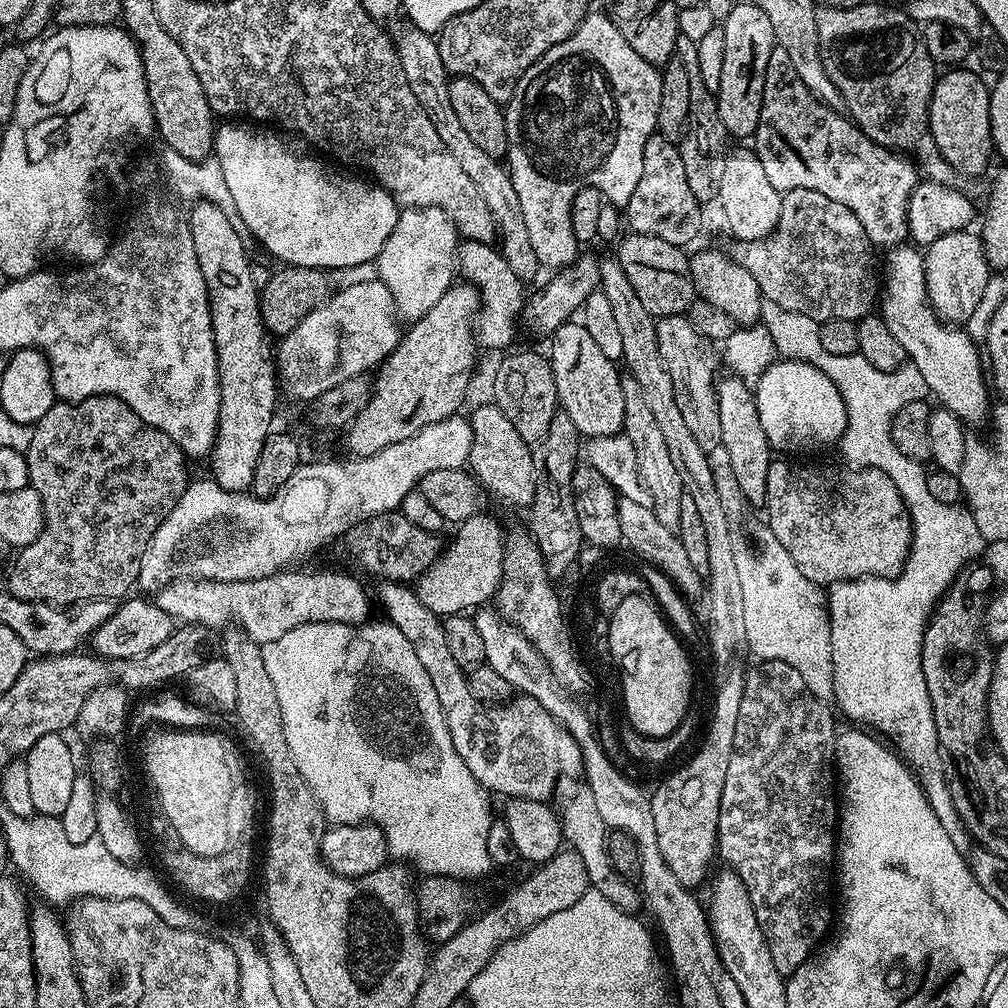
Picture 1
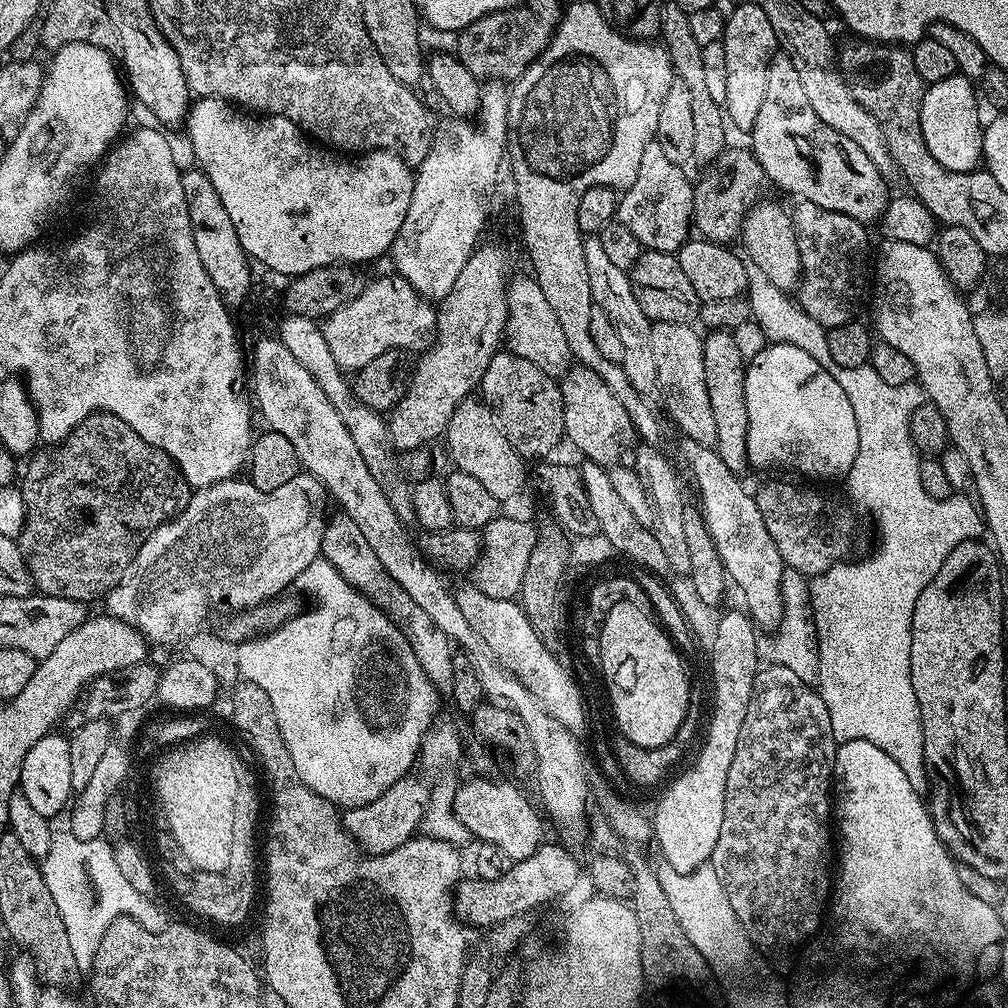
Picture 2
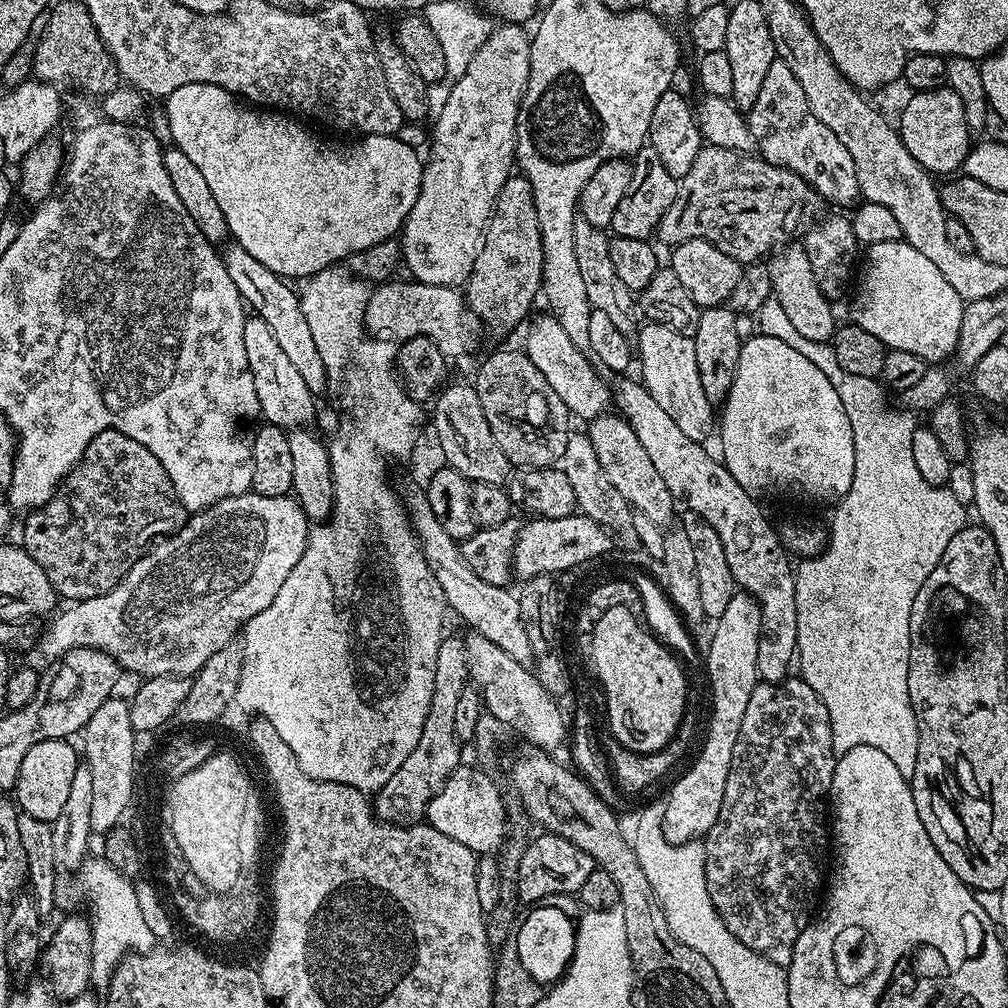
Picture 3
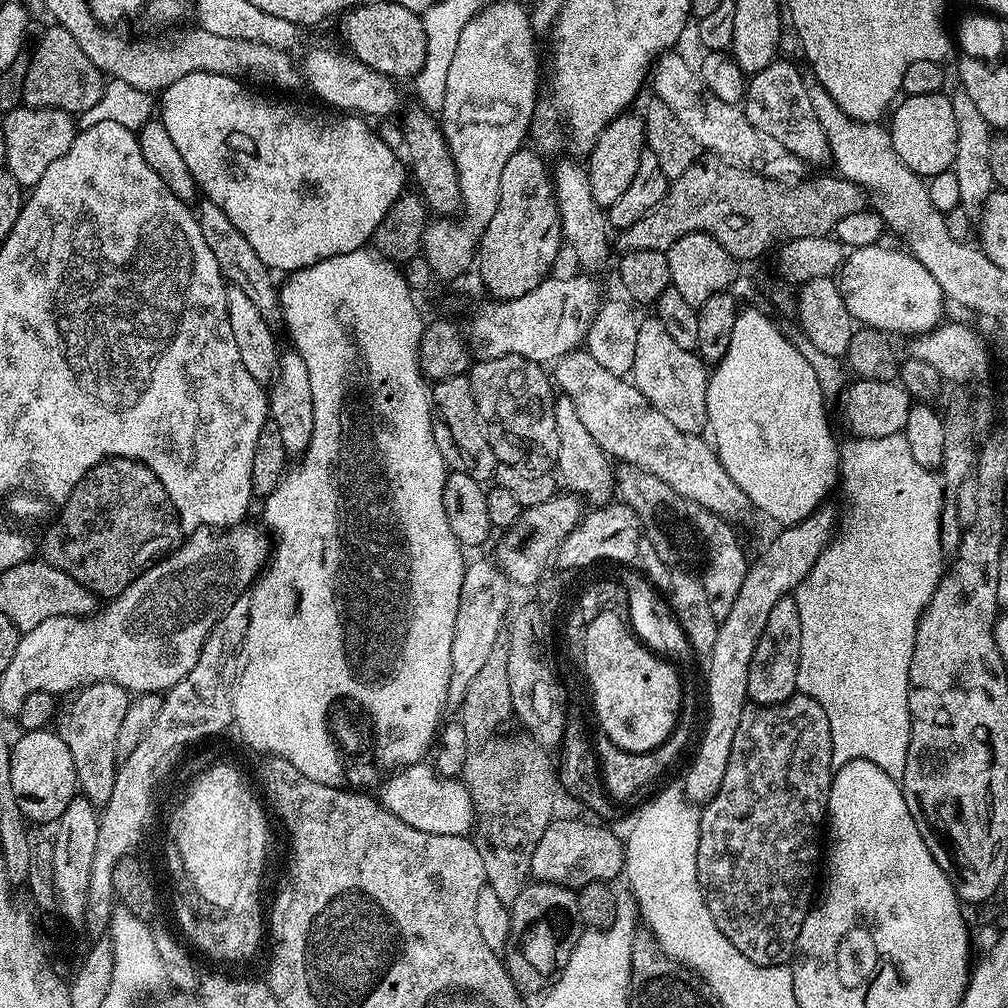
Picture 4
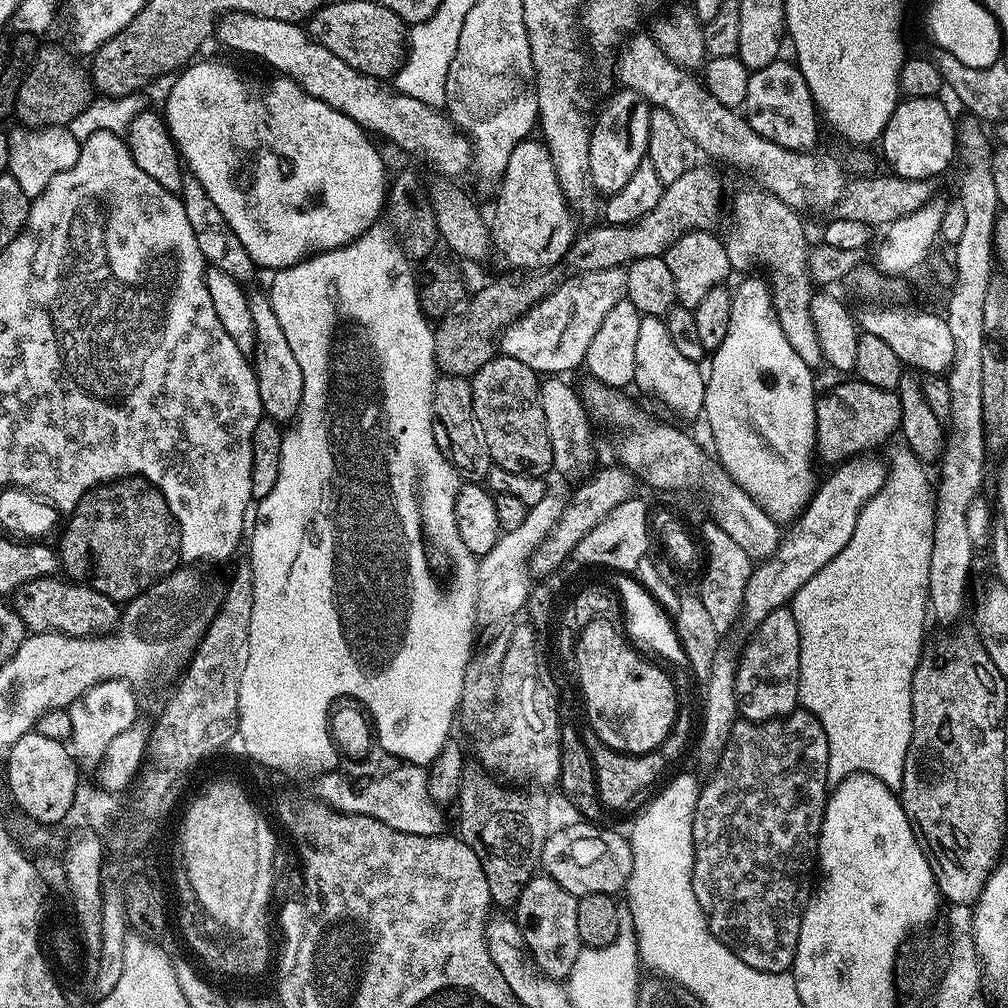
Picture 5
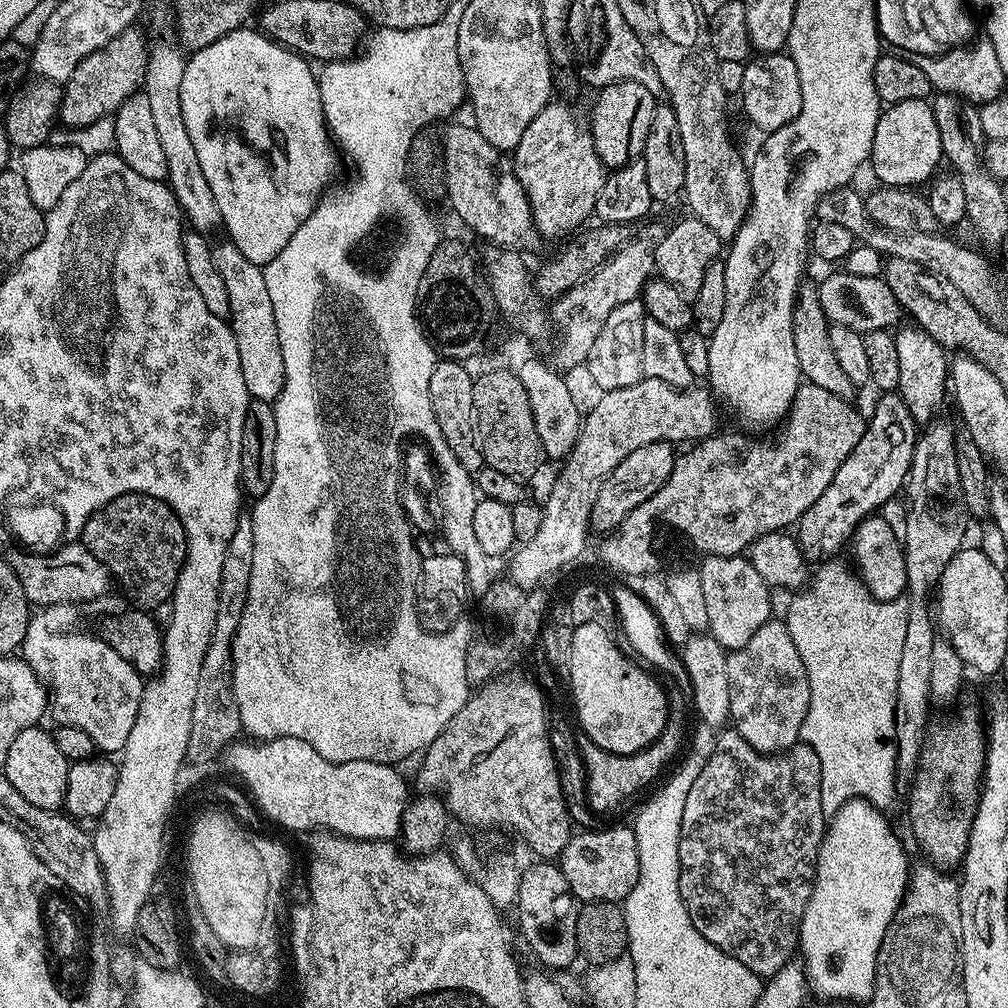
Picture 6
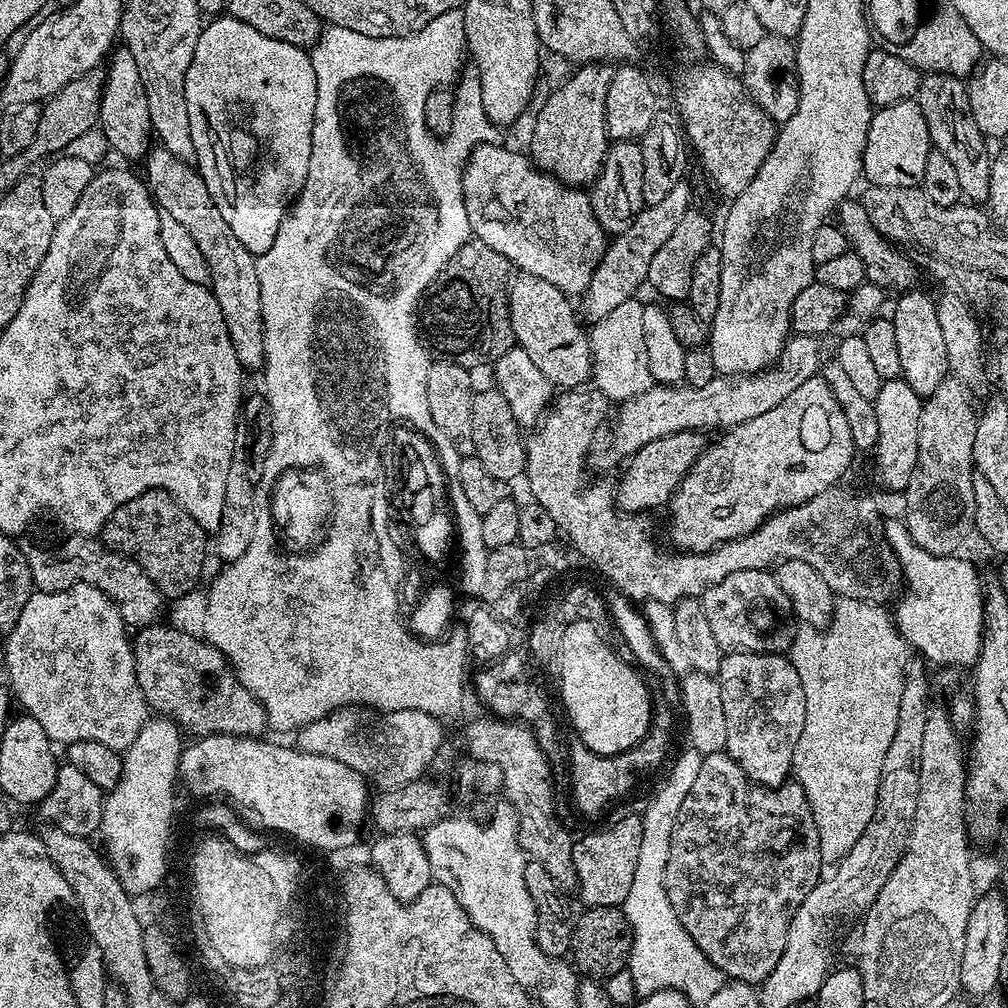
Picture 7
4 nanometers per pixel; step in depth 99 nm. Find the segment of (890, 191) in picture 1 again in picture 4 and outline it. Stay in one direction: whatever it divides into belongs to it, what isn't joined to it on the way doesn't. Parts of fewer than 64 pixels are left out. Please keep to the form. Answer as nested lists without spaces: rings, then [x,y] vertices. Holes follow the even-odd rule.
[[[777,58],[770,62],[770,66],[751,73],[742,107],[754,126],[770,134],[770,138],[778,138],[778,142],[782,142],[782,146],[786,146],[786,150],[804,161],[805,165],[829,163],[828,139],[822,126],[818,126],[808,84],[790,61]]]

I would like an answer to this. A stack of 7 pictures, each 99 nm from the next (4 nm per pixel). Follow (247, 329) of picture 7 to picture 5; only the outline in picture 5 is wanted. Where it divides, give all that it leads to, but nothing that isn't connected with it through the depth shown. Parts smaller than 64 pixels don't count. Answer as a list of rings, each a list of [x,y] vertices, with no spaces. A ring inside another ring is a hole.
[[[249,291],[247,298],[250,318],[254,320],[254,344],[250,363],[256,372],[258,398],[262,398],[264,416],[277,422],[291,421],[299,412],[302,400],[302,370],[298,367],[298,358],[294,358],[294,353],[290,350],[286,334],[282,334],[278,314],[274,314],[274,306],[268,301],[267,291]]]

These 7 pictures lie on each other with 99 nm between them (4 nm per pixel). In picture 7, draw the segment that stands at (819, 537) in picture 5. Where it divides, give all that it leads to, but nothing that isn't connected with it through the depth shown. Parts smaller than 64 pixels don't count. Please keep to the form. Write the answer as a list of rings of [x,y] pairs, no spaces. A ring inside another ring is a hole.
[[[897,378],[881,383],[874,403],[878,414],[878,442],[874,449],[876,472],[890,491],[900,494],[907,488],[918,462],[918,418],[922,397],[914,394],[903,378]]]

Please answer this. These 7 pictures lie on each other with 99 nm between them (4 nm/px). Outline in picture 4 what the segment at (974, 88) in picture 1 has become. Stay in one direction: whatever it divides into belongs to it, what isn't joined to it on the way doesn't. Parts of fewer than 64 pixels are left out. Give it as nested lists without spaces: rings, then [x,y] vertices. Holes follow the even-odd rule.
[[[944,92],[904,96],[891,109],[891,116],[892,145],[898,150],[898,158],[902,158],[910,170],[931,178],[951,169],[958,146],[958,125],[954,122],[952,101]]]

